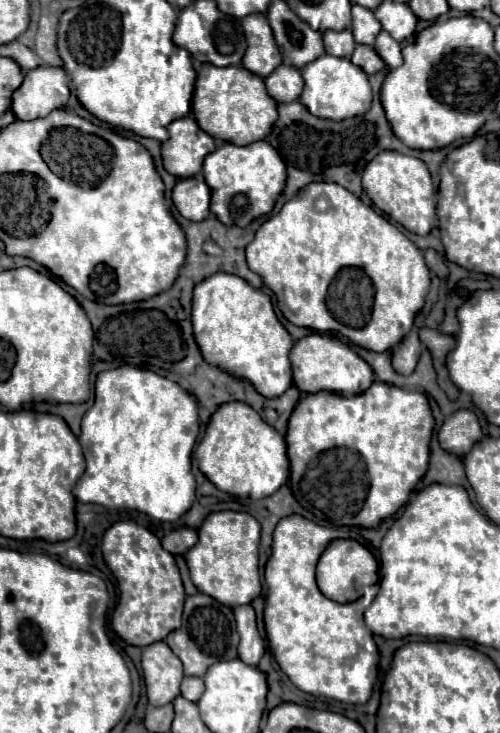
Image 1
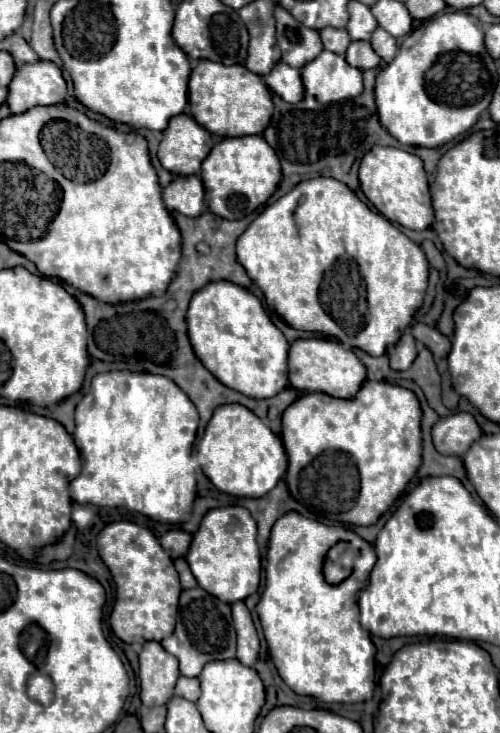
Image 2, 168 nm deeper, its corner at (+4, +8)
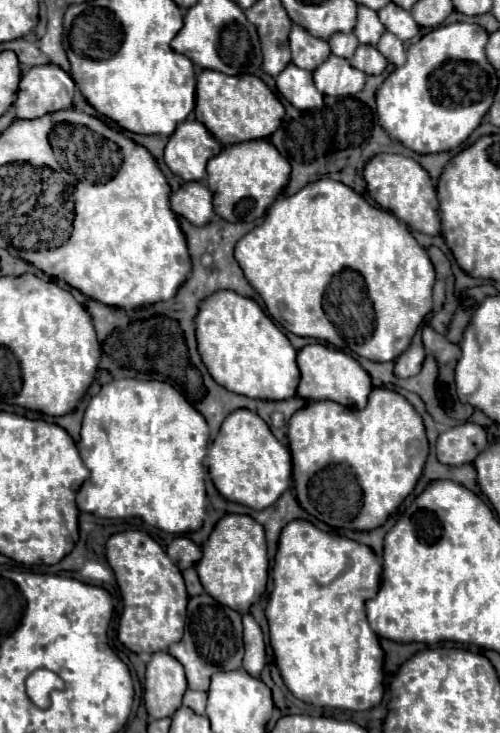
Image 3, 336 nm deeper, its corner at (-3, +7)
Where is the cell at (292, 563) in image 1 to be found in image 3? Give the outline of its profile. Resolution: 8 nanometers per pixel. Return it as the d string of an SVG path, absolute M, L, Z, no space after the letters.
M302 519L282 529L266 619L276 665L296 699L350 711L366 711L380 703L385 690L384 651L366 621L364 607L380 587L380 573L376 553L364 543L324 533Z

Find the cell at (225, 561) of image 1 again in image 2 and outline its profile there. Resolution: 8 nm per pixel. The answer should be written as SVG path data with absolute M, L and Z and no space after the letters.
M225 506L209 510L203 518L203 528L199 526L193 534L189 554L185 556L197 584L227 604L245 600L257 592L261 580L261 556L255 536L257 524L247 508Z

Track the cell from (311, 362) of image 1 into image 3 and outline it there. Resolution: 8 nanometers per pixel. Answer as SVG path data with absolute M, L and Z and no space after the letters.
M322 343L306 345L298 351L298 369L302 373L302 379L298 385L298 395L302 399L308 399L308 401L330 399L356 409L366 407L366 399L372 391L372 381L370 381L370 375L362 369L362 365L352 355Z

